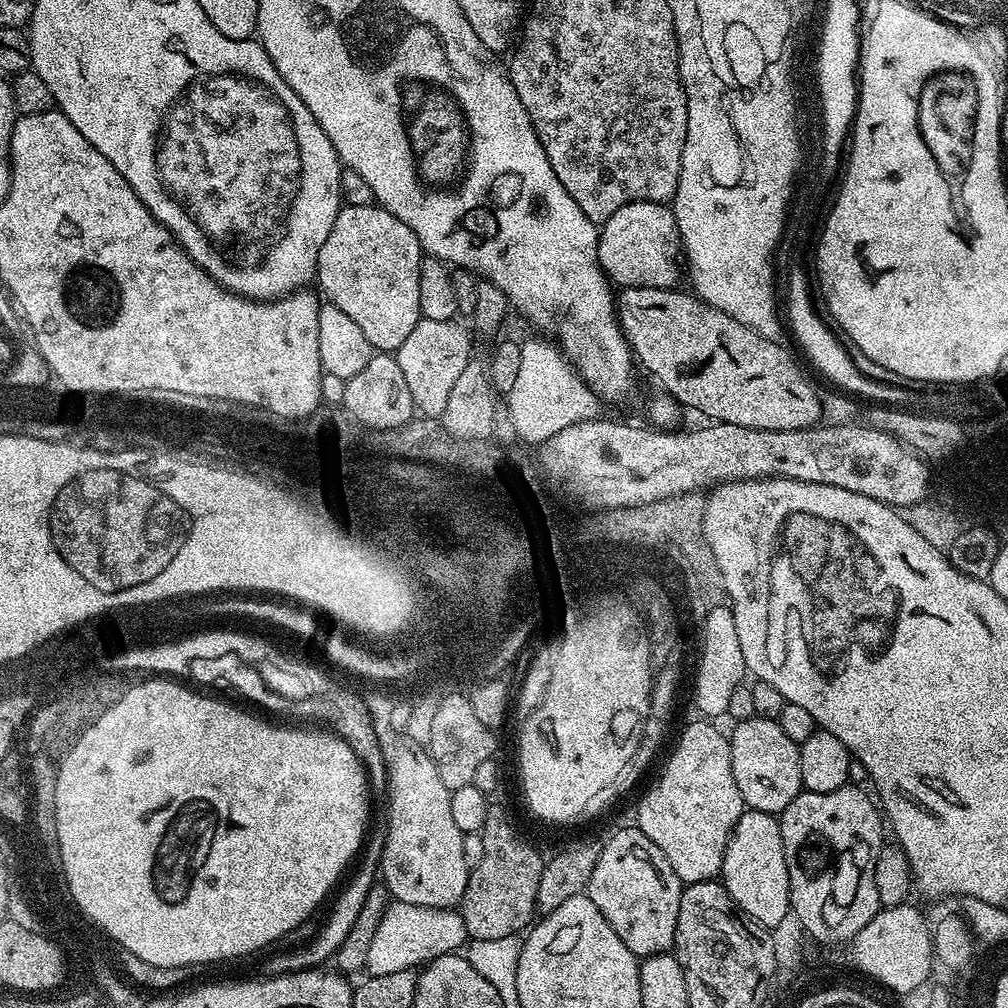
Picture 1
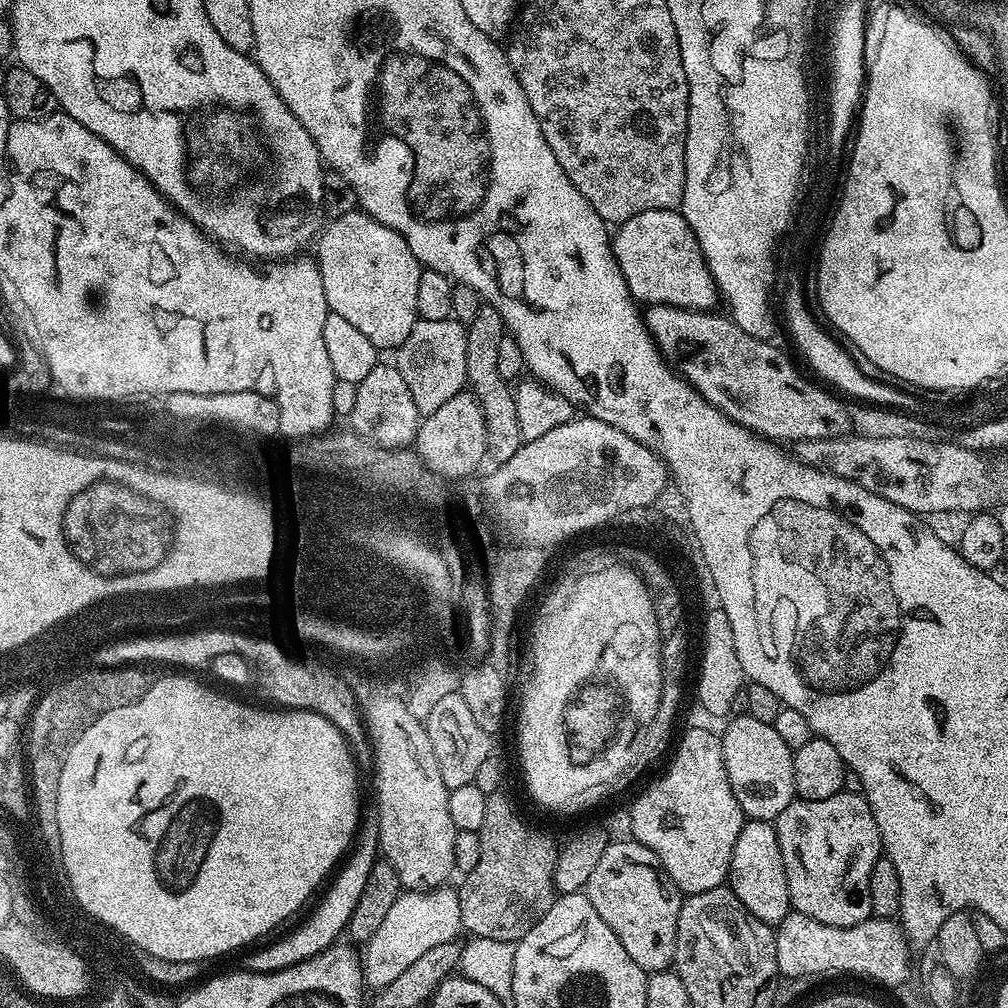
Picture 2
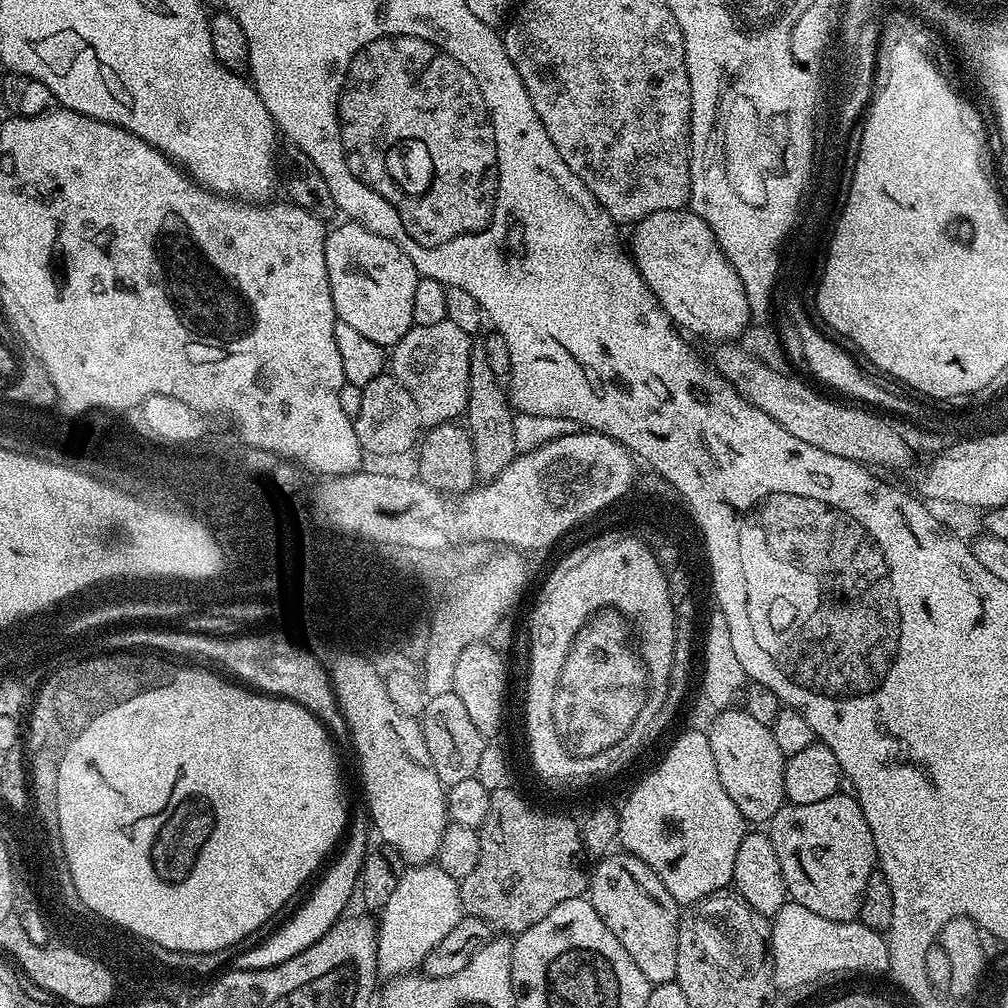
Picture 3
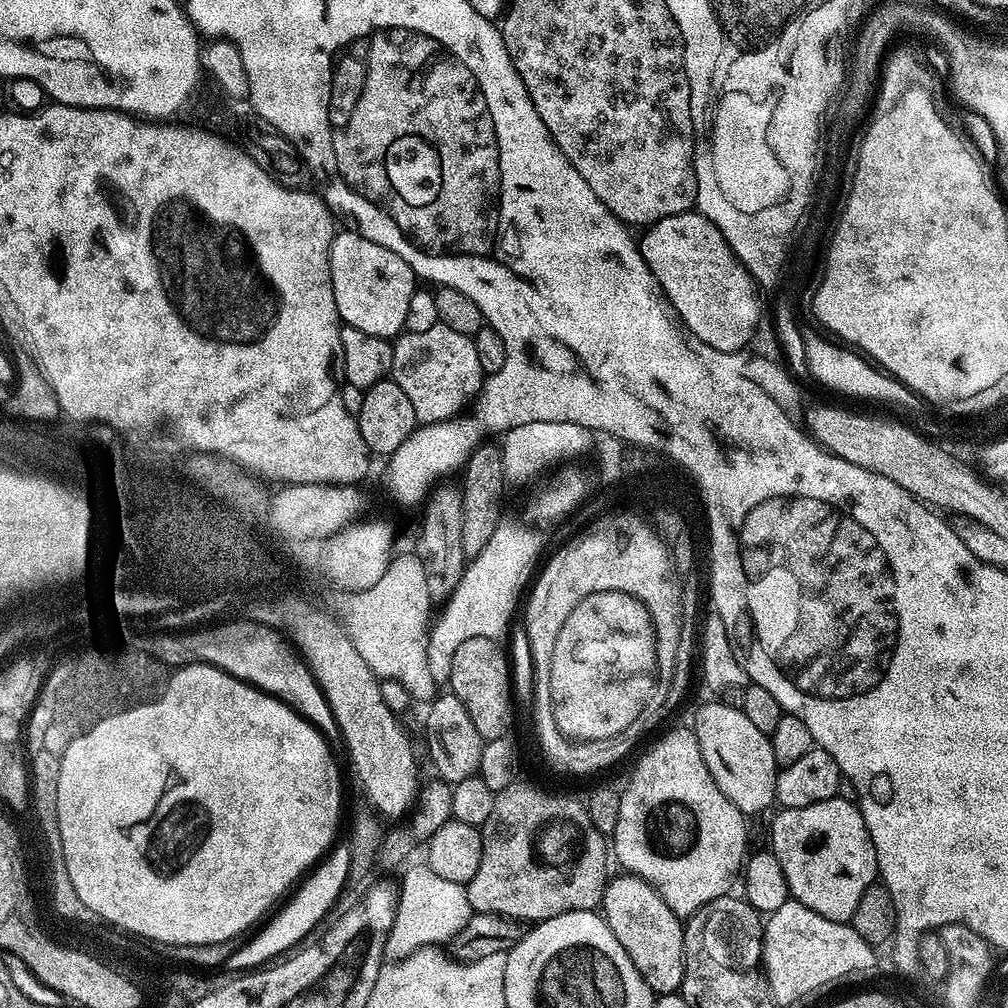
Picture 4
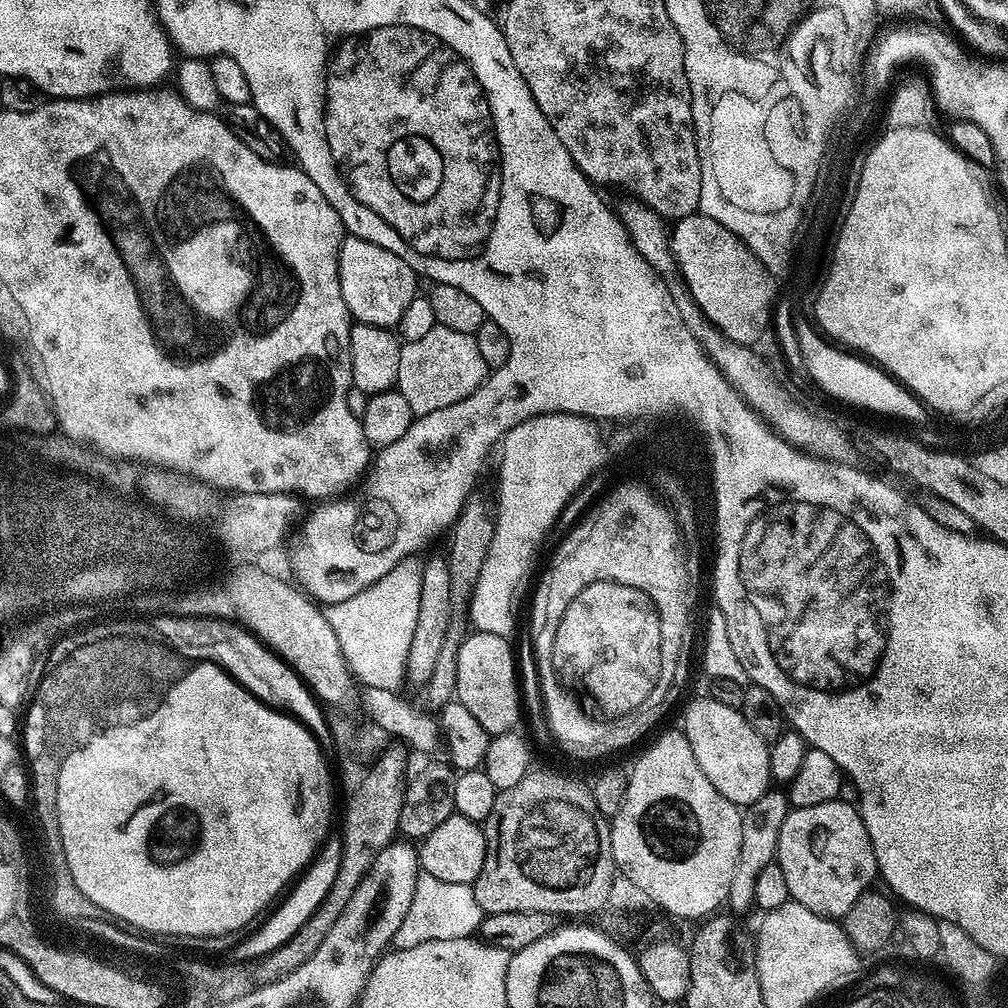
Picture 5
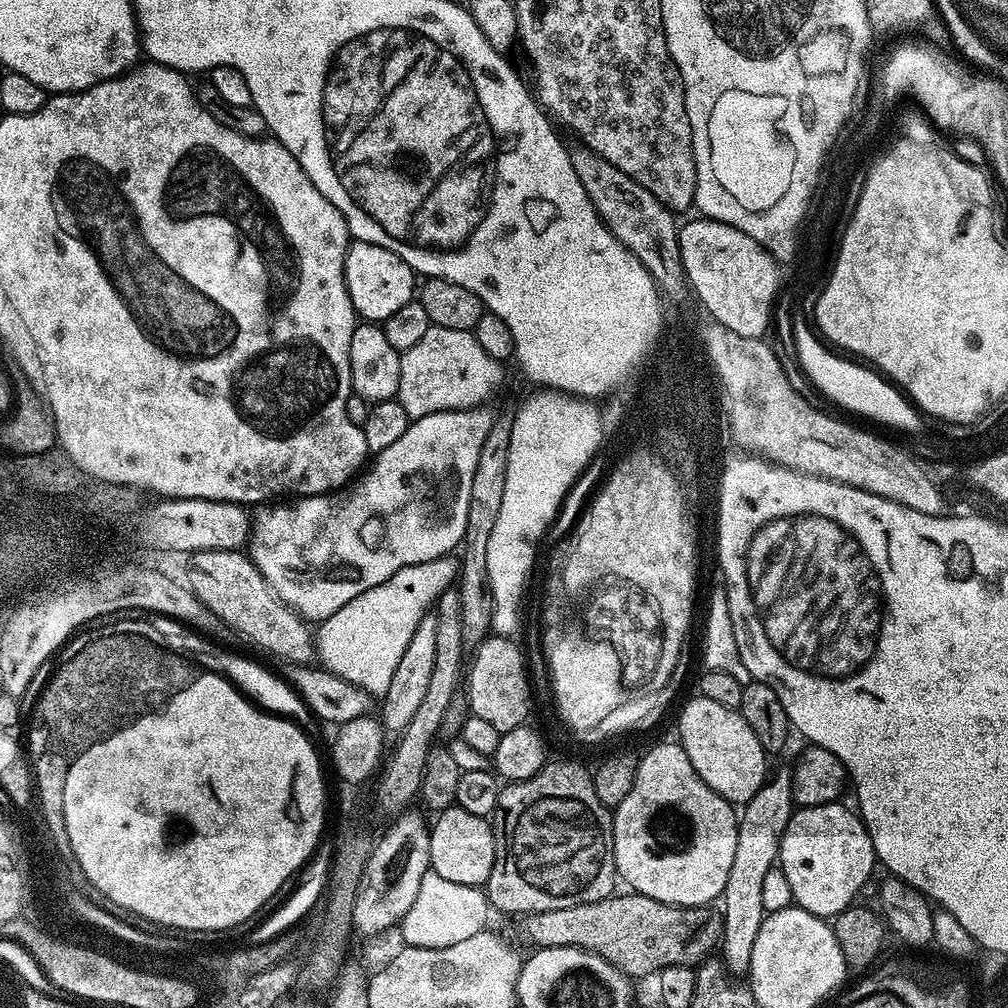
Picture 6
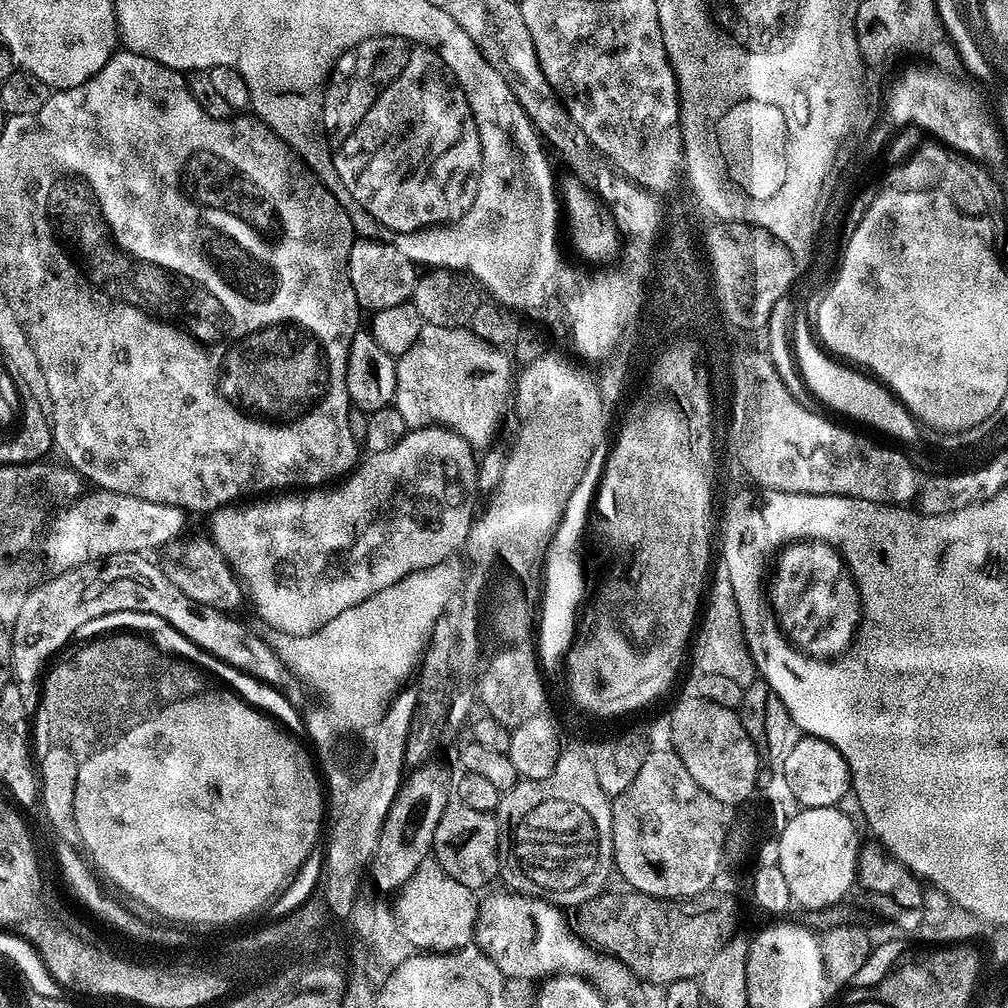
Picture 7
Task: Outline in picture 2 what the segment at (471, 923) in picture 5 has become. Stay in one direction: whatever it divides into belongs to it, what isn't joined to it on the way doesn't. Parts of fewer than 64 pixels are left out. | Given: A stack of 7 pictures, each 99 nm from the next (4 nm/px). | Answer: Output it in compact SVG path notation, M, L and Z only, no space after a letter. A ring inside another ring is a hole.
M441 886L429 888L427 890L404 890L390 906L382 926L374 933L374 938L370 938L362 952L362 967L364 969L364 982L369 989L379 990L390 986L394 978L398 978L415 962L426 954L426 950L434 950L434 946L451 944L457 939L456 935L461 935L460 926L460 898L455 891L451 892L451 887Z

